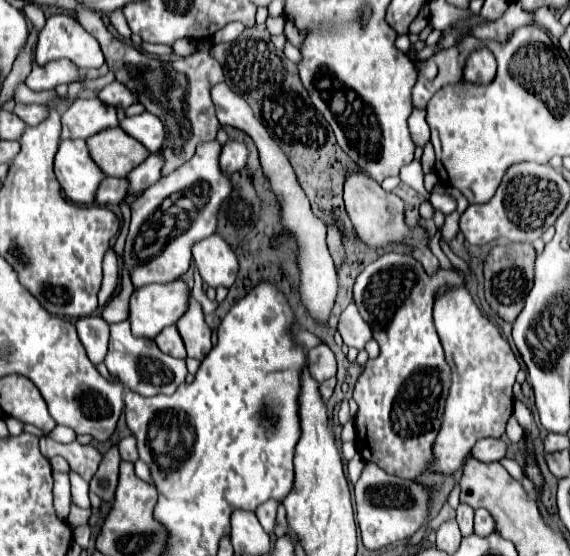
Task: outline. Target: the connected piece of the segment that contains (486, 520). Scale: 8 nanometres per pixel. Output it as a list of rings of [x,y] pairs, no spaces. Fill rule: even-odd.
[[[483,508],[475,510],[475,532],[477,532],[479,536],[487,536],[487,534],[491,534],[493,530],[495,530],[493,516],[491,516],[487,510],[483,510]]]

